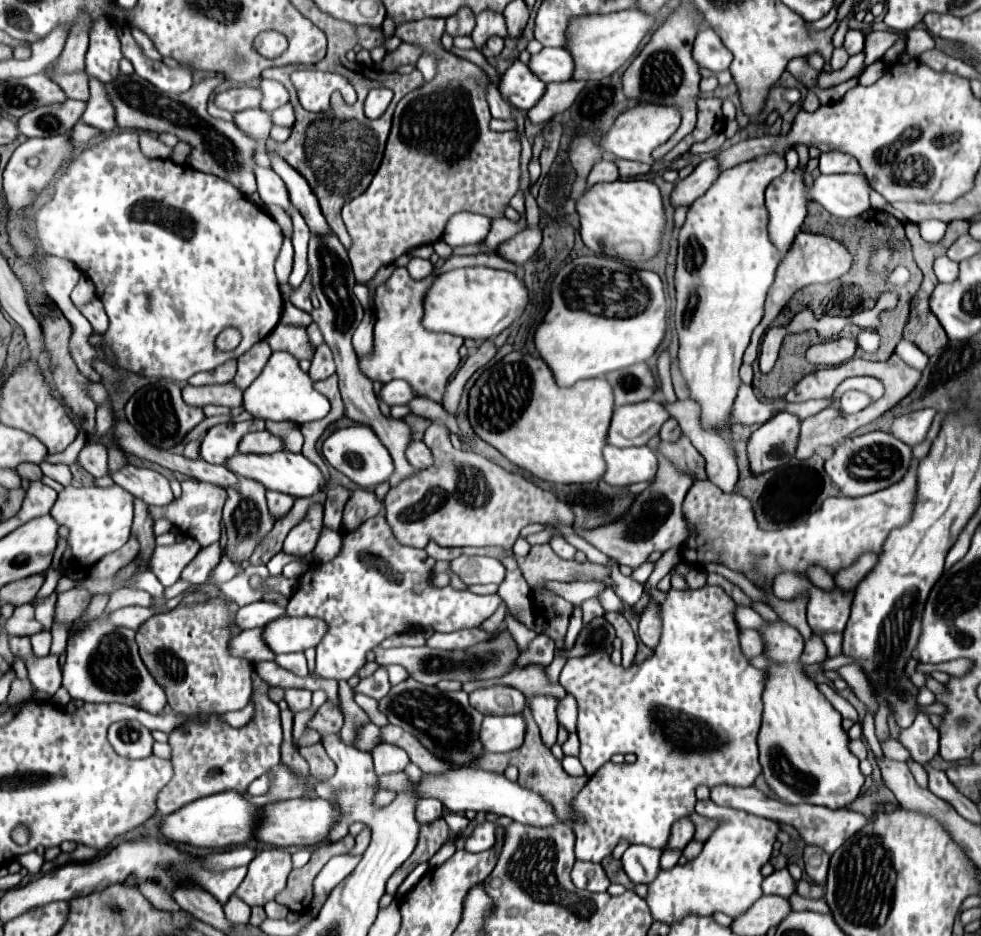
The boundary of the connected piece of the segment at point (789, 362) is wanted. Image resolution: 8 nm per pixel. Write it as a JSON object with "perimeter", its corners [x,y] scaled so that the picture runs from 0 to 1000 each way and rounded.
{"perimeter":[[[829,353],[821,357],[802,357],[794,376],[794,385],[784,400],[770,393],[768,415],[780,425],[798,425],[821,400],[829,397],[831,391],[821,385],[823,372],[829,368]]]}

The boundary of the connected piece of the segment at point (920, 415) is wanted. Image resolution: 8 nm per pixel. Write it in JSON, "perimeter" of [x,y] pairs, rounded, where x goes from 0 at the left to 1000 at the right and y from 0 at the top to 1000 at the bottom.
{"perimeter":[[[943,436],[939,440],[927,440],[923,444],[916,444],[908,455],[908,464],[927,476],[933,476],[943,470],[943,464],[951,451],[951,444],[953,444],[951,436]]]}

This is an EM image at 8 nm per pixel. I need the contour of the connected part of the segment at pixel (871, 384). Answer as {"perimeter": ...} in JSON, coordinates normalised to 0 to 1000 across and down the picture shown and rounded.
{"perimeter":[[[878,402],[878,404],[863,404],[861,408],[861,417],[878,417],[882,421],[888,423],[888,427],[896,427],[898,425],[898,408],[894,404],[888,404],[888,402]]]}

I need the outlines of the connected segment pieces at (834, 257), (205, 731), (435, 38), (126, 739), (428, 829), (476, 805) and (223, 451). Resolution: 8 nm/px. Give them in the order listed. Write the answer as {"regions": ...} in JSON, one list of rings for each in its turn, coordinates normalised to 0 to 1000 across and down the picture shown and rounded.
{"regions":[[[[812,248],[804,269],[798,274],[798,278],[794,280],[794,286],[792,286],[792,295],[790,295],[790,301],[786,303],[784,308],[784,314],[782,314],[782,321],[780,321],[780,335],[778,335],[778,342],[774,344],[774,348],[768,353],[768,359],[766,359],[766,368],[761,370],[759,374],[759,380],[757,380],[757,387],[759,389],[766,389],[772,378],[774,378],[774,368],[776,368],[776,361],[778,361],[778,355],[784,350],[784,346],[792,340],[792,335],[796,333],[796,329],[804,323],[804,318],[814,310],[814,308],[821,308],[825,303],[843,303],[847,299],[853,299],[857,297],[859,293],[863,293],[867,286],[867,271],[863,269],[863,265],[859,261],[855,261],[853,256],[845,254],[845,252],[839,252],[839,250],[825,250],[825,248]]],[[[258,718],[260,763],[248,778],[235,778],[223,763],[191,765],[191,771],[172,784],[176,833],[160,848],[160,868],[170,872],[185,861],[229,844],[250,846],[254,838],[284,816],[288,782],[285,756],[272,744],[274,731]]],[[[441,19],[403,28],[405,41],[445,58],[448,73],[439,88],[407,107],[386,182],[376,201],[350,220],[350,237],[360,256],[354,267],[356,278],[362,297],[370,301],[409,271],[445,259],[456,235],[466,226],[513,231],[515,220],[529,203],[529,141],[498,139],[501,120],[494,103],[498,81],[486,68],[452,53],[448,49],[452,32],[454,21]]],[[[127,769],[111,776],[111,793],[121,808],[150,810],[154,808],[154,797],[158,791],[144,771]]],[[[445,876],[441,880],[431,880],[429,882],[429,891],[427,891],[427,900],[423,910],[417,915],[417,919],[413,919],[409,923],[409,927],[405,927],[405,932],[397,938],[394,942],[394,953],[403,955],[407,944],[415,938],[415,934],[427,923],[427,921],[437,921],[439,915],[454,902],[460,897],[460,885],[454,880],[454,876]]],[[[468,821],[454,827],[433,827],[431,833],[425,838],[425,846],[431,853],[445,853],[458,863],[460,868],[505,868],[511,872],[519,872],[525,878],[539,880],[539,882],[560,882],[568,880],[570,876],[564,870],[562,859],[558,859],[549,848],[531,842],[527,835],[517,833],[513,827],[482,823],[482,821]]],[[[268,449],[240,451],[240,453],[221,453],[209,462],[203,476],[203,487],[213,496],[227,496],[233,487],[240,485],[242,474],[248,464],[258,459],[270,459]]]]}

